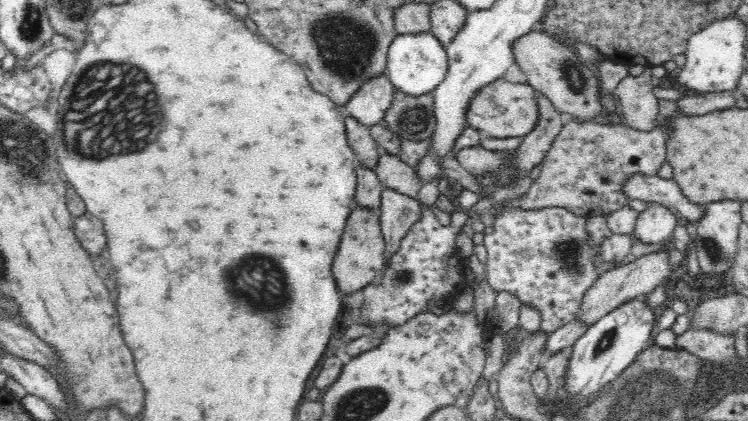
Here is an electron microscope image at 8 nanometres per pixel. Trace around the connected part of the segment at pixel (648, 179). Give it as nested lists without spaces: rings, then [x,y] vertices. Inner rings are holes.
[[[636,171],[626,175],[620,183],[619,190],[627,200],[655,202],[670,208],[682,222],[696,223],[703,213],[702,204],[688,202],[673,179],[664,179],[658,174],[646,175]]]

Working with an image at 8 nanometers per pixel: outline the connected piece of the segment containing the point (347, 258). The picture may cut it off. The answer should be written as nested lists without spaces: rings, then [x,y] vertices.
[[[354,203],[354,208],[349,210],[348,222],[342,232],[342,238],[338,243],[336,258],[332,264],[334,278],[338,282],[338,288],[342,294],[352,294],[364,288],[377,278],[385,264],[385,237],[381,229],[381,217],[379,213],[364,207],[364,205]]]

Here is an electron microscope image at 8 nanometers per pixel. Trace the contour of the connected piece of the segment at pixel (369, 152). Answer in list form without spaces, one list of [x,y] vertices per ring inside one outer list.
[[[344,115],[343,121],[347,141],[356,153],[359,164],[374,169],[378,160],[379,149],[370,134],[369,126],[362,124],[358,119],[350,115]]]

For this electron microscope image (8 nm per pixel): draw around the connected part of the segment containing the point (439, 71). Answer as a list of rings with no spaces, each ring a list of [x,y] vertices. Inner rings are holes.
[[[431,31],[416,34],[397,34],[387,48],[385,58],[386,76],[393,87],[398,87],[411,96],[431,93],[447,75],[448,53],[445,47]]]

